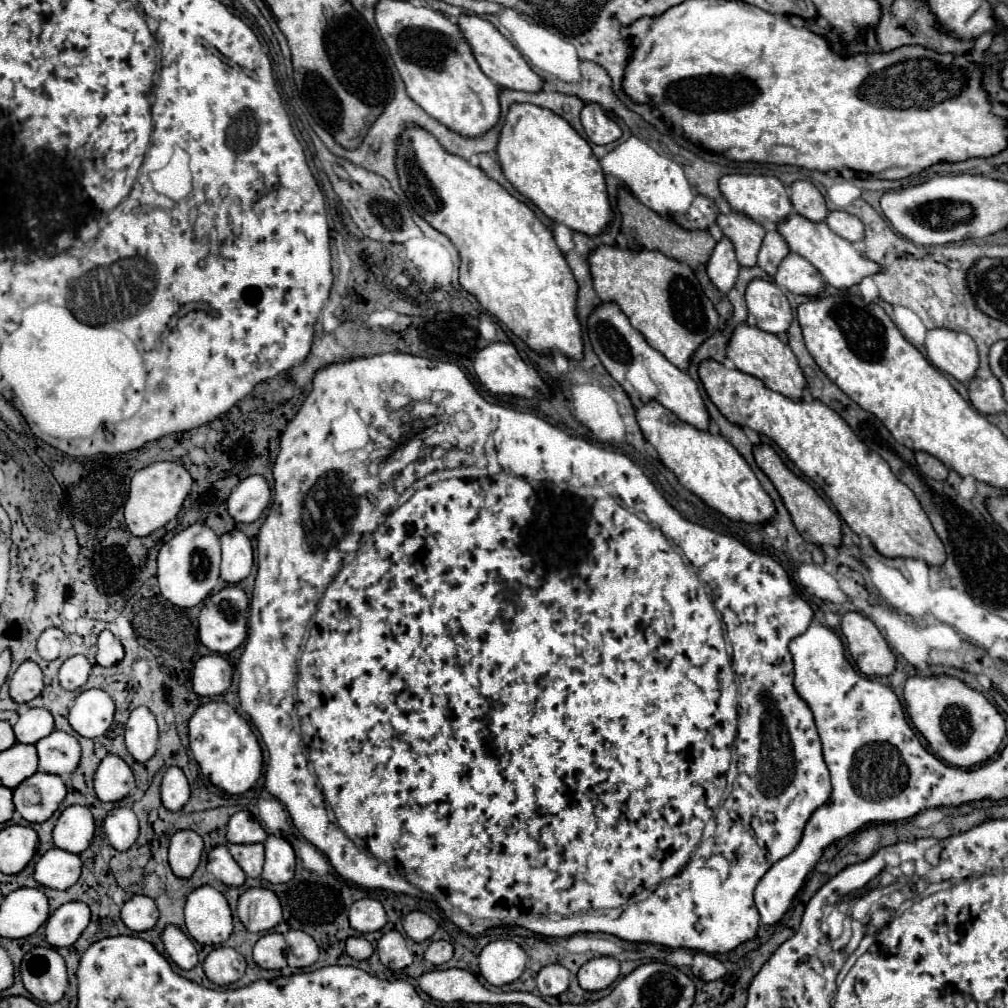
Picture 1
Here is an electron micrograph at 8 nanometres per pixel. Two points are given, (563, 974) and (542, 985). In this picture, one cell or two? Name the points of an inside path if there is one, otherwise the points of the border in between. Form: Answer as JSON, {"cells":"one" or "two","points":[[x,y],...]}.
{"cells":"one","points":[[540,978]]}

